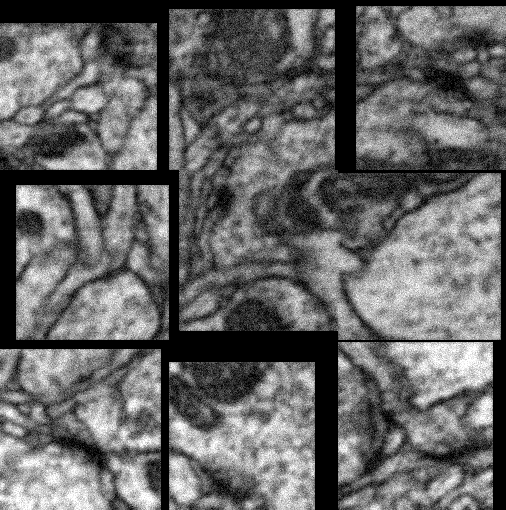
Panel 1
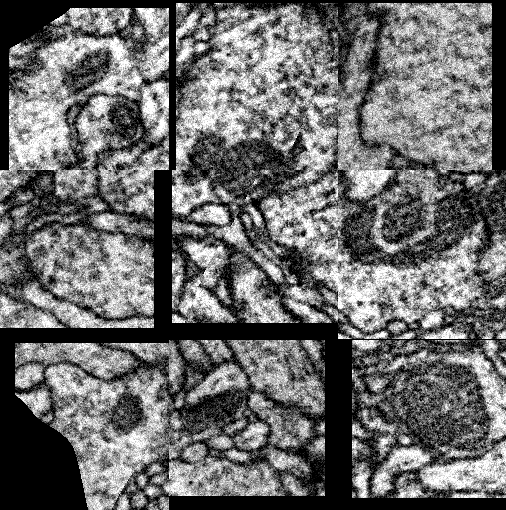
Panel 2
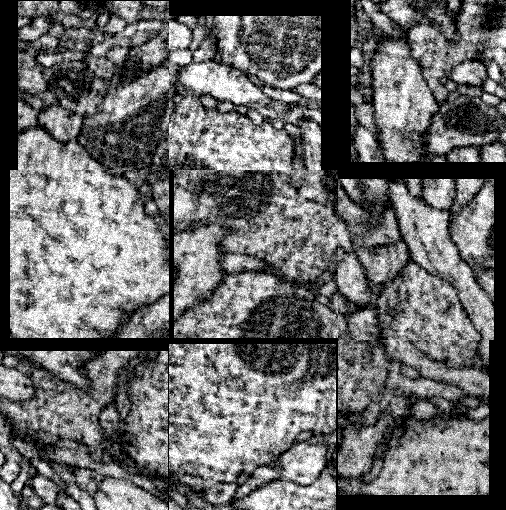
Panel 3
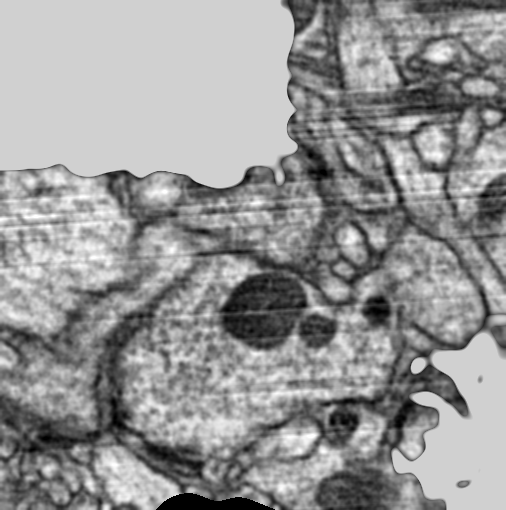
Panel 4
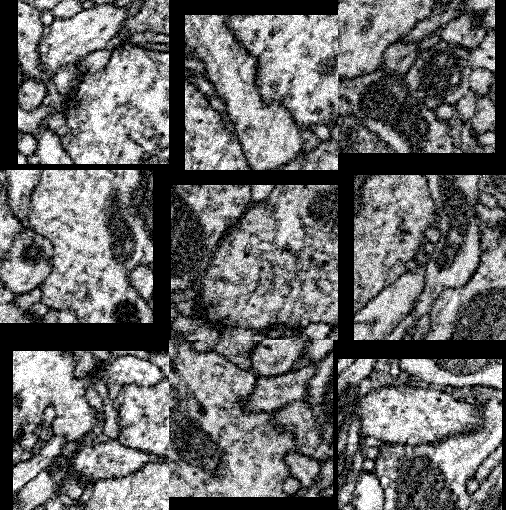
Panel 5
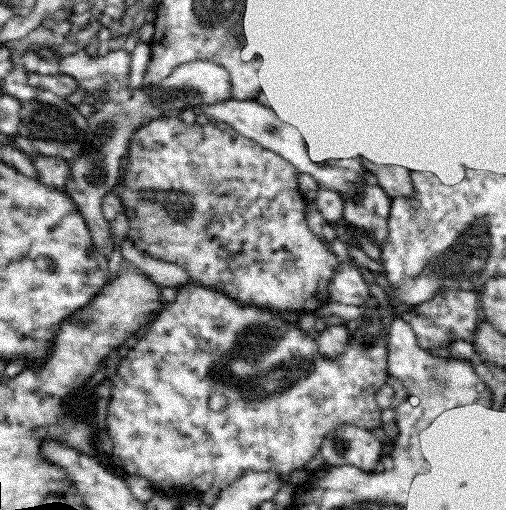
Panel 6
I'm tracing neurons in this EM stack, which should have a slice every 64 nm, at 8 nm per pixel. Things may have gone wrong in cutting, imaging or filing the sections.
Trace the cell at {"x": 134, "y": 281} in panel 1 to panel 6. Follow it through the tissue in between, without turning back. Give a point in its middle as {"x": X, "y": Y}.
{"x": 450, "y": 317}

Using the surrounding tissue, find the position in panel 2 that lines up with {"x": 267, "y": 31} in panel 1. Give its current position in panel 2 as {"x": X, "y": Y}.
{"x": 457, "y": 396}

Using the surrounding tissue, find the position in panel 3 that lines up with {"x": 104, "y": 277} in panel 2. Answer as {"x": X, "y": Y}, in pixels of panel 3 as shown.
{"x": 432, "y": 322}

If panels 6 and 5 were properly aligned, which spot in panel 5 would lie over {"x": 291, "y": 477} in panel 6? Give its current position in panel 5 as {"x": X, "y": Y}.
{"x": 20, "y": 199}

